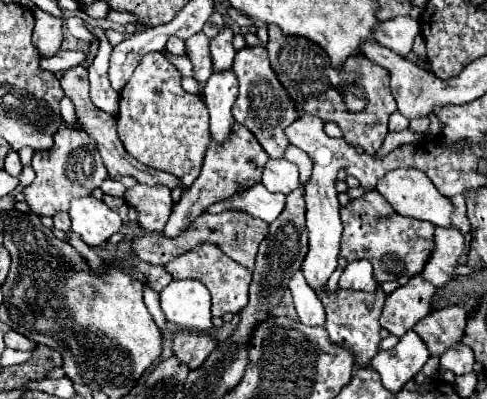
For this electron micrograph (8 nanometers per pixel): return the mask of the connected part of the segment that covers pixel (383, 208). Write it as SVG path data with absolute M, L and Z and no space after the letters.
M367 191L363 197L353 199L347 207L341 207L341 221L341 255L347 261L367 259L373 265L377 283L419 275L433 253L435 227L425 221L401 217L377 191Z

